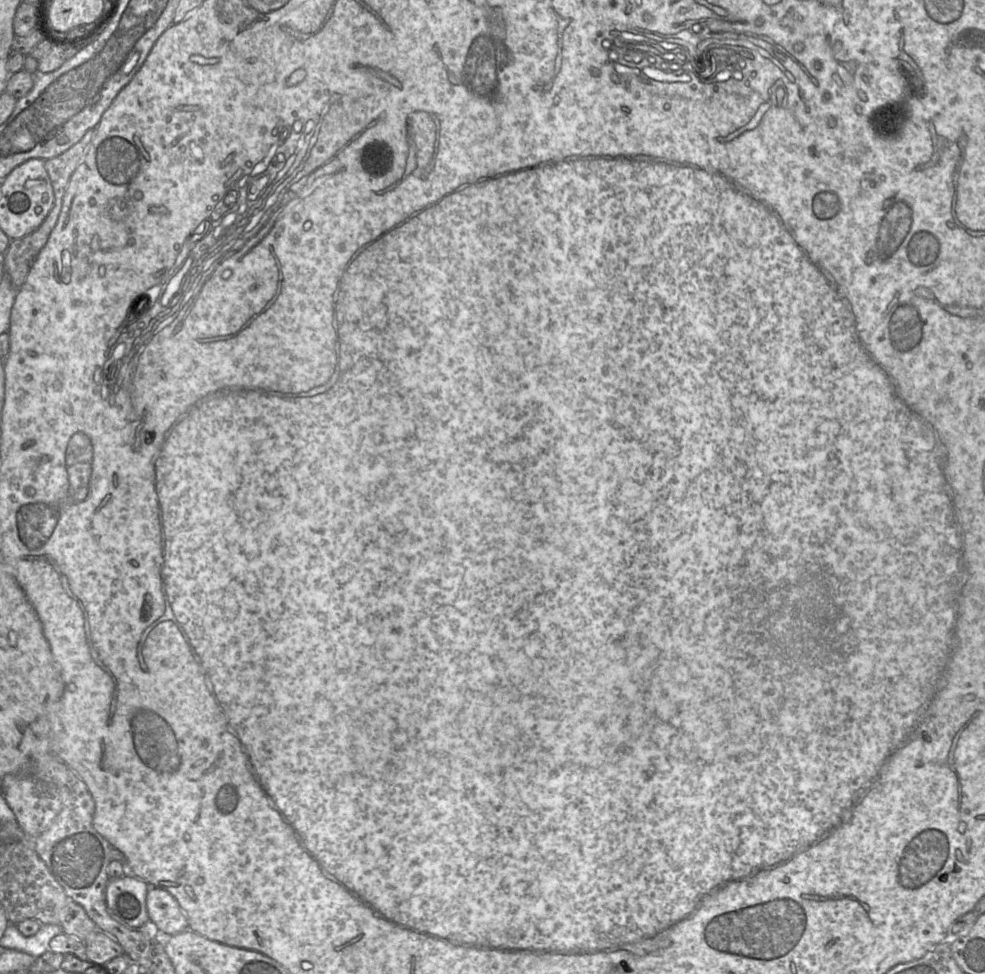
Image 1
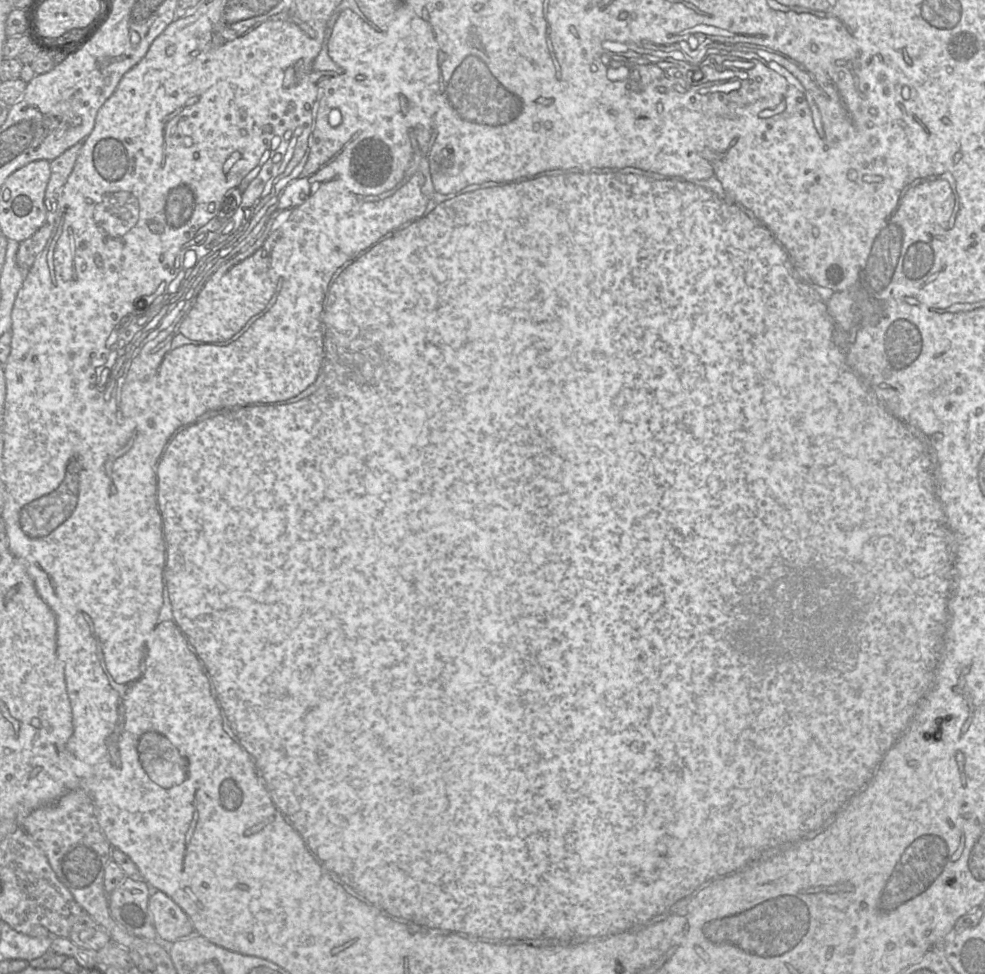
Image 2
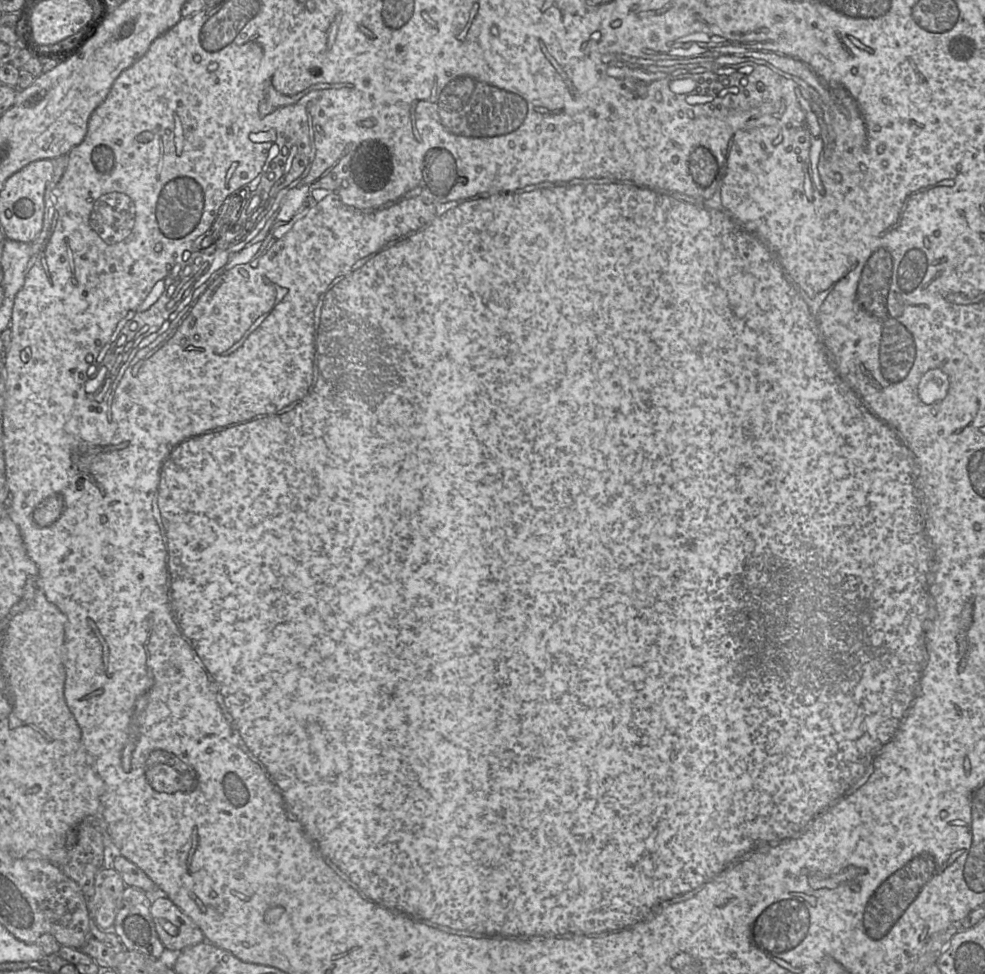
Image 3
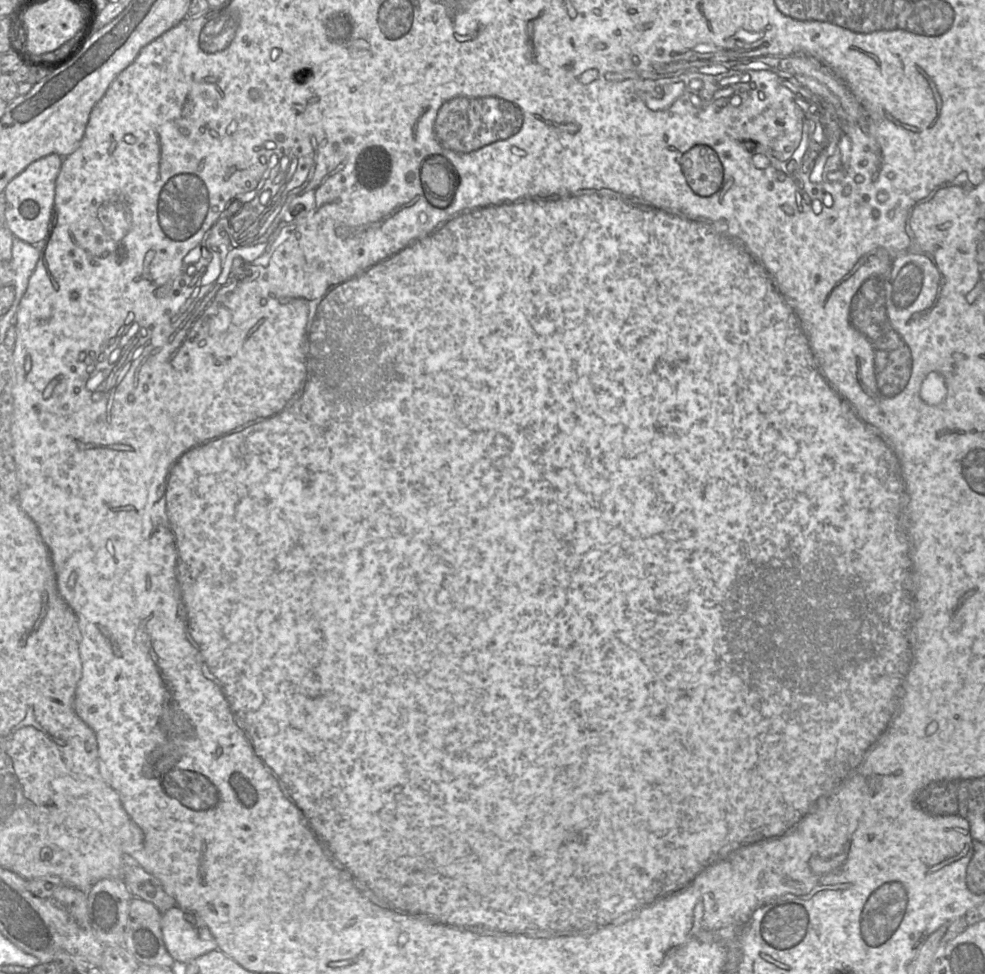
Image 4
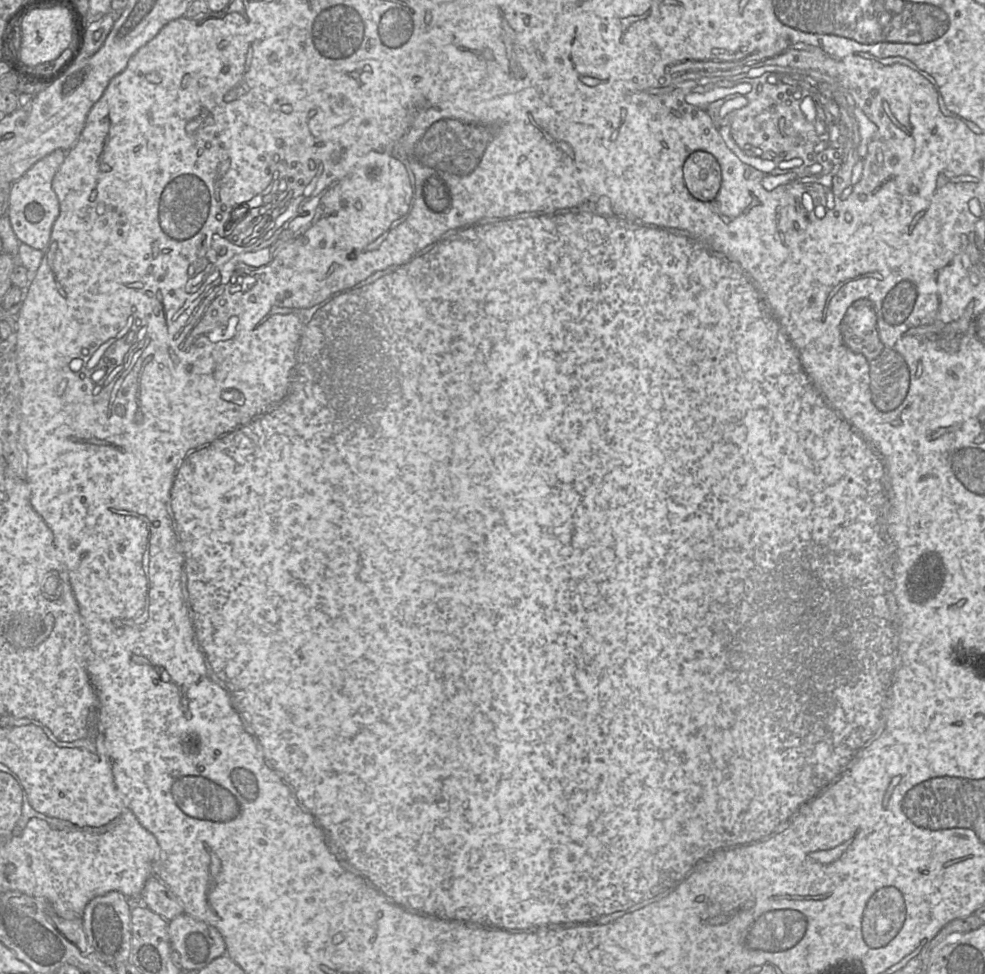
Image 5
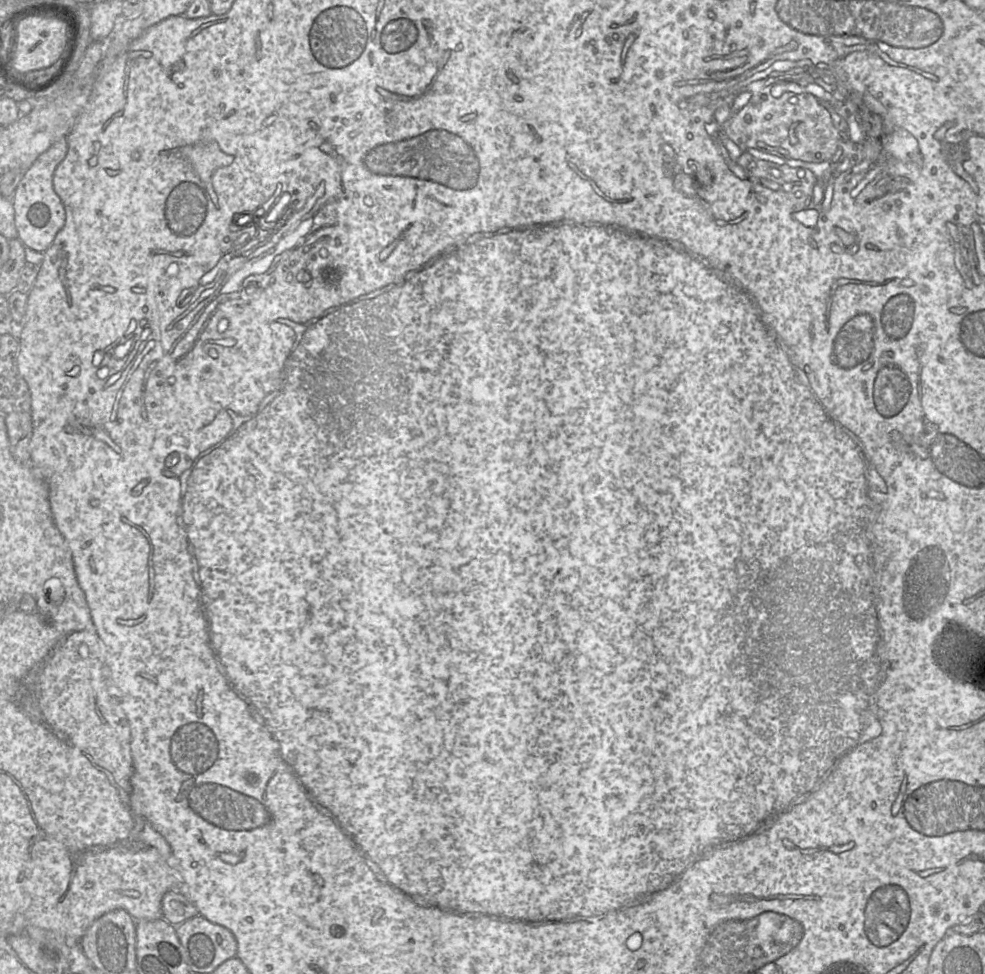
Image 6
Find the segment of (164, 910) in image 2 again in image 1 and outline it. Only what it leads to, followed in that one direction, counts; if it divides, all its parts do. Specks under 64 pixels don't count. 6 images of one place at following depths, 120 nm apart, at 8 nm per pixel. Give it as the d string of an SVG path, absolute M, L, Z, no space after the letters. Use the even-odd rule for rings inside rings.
M149 885L146 906L150 921L168 934L174 935L188 928L188 918L174 896L162 888Z

